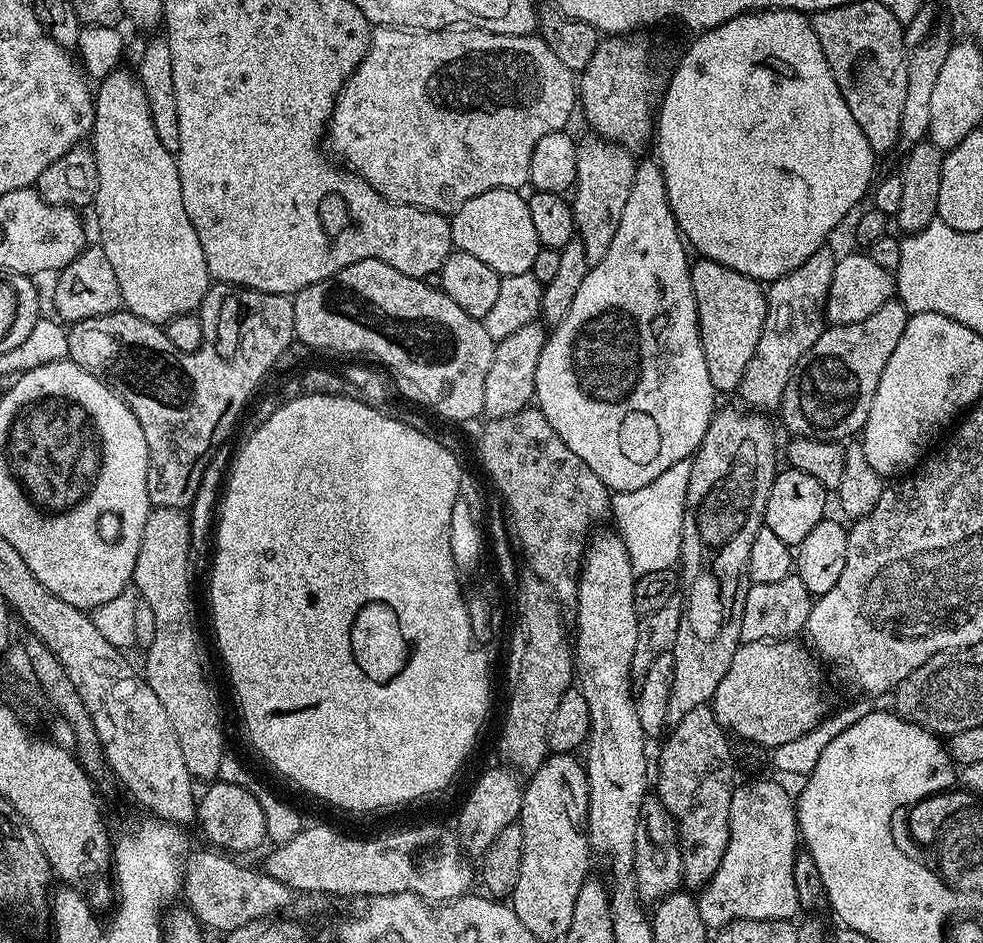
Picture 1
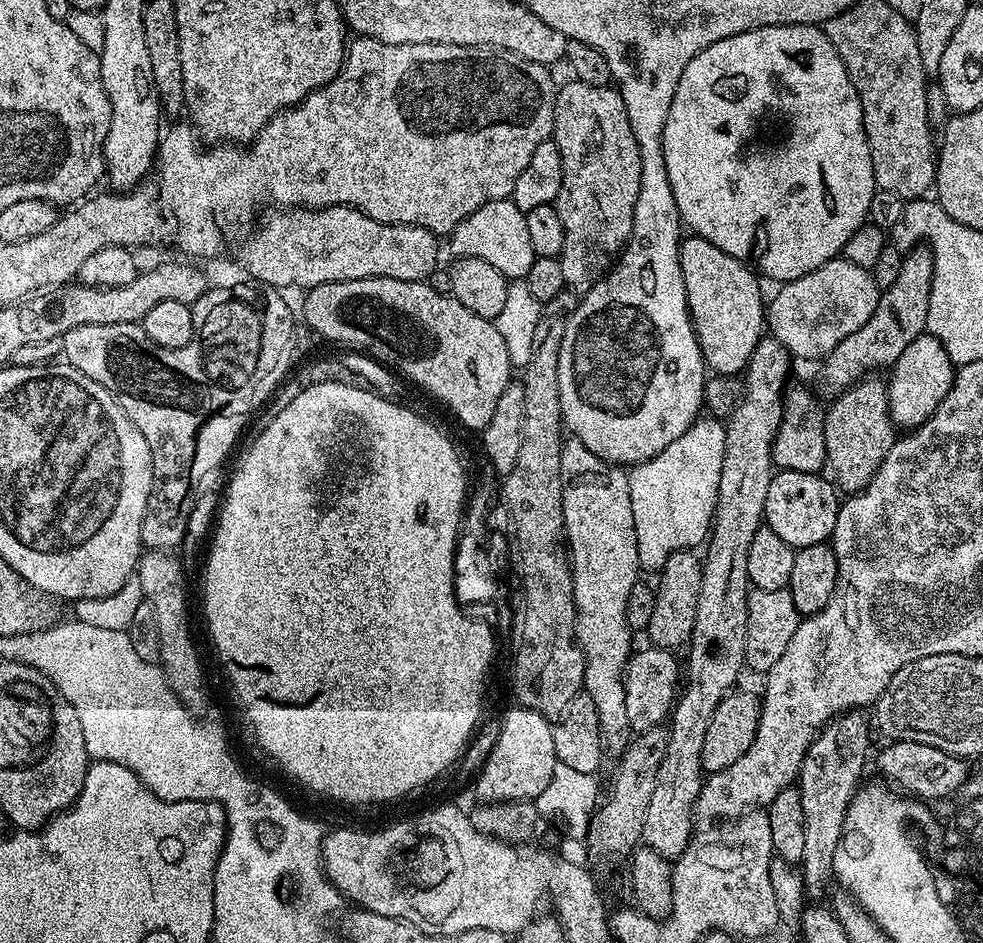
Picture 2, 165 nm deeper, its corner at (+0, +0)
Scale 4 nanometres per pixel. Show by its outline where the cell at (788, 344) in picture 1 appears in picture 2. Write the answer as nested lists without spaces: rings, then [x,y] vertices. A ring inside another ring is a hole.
[[[760,339],[742,376],[742,380],[748,383],[744,397],[737,402],[732,417],[730,412],[726,420],[722,478],[716,514],[706,541],[708,557],[705,555],[702,560],[704,573],[698,598],[698,618],[686,648],[686,679],[670,713],[666,758],[662,758],[662,766],[658,766],[654,794],[650,797],[640,835],[643,847],[662,854],[669,862],[681,856],[694,839],[692,824],[702,783],[700,759],[710,718],[714,718],[720,703],[735,689],[732,687],[740,671],[746,668],[746,614],[750,591],[746,558],[754,534],[758,534],[764,524],[766,490],[770,490],[774,475],[772,443],[776,441],[784,417],[784,397],[792,363],[793,357],[777,340]]]

